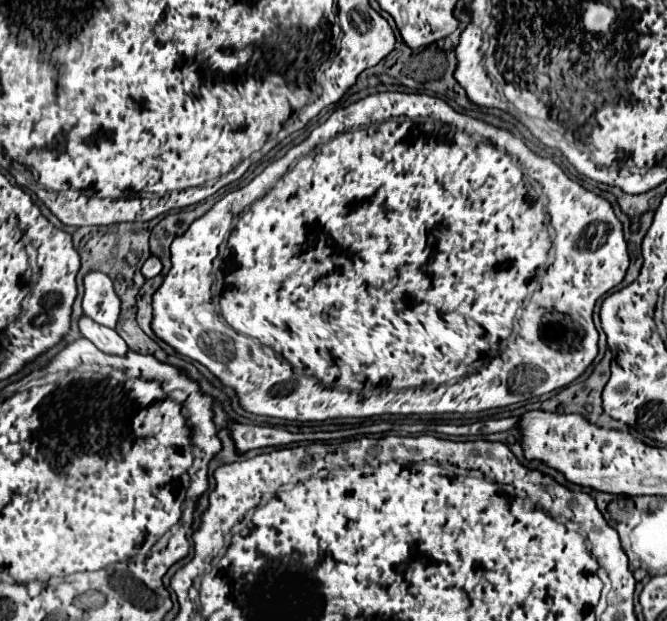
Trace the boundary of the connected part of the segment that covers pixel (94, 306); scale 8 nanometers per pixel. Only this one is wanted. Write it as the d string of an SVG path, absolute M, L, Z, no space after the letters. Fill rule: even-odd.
M90 271L84 277L84 285L84 313L96 323L114 329L120 315L120 299L114 291L112 279L106 273Z

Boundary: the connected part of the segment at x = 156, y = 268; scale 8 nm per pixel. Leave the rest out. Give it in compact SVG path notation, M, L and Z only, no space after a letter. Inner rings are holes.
M150 257L150 259L144 263L144 267L142 267L142 275L144 275L146 279L152 279L152 277L160 275L160 271L162 271L162 263L160 263L158 257Z

